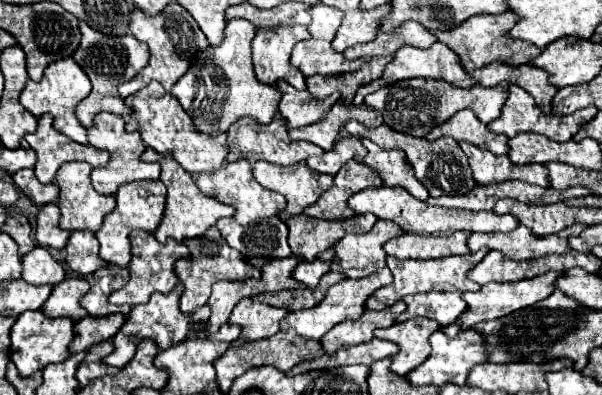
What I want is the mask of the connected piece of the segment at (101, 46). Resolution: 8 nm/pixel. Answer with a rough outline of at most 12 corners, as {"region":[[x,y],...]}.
{"region":[[80,23],[74,59],[92,91],[76,107],[88,129],[100,111],[130,119],[118,95],[150,59],[132,35]]}

